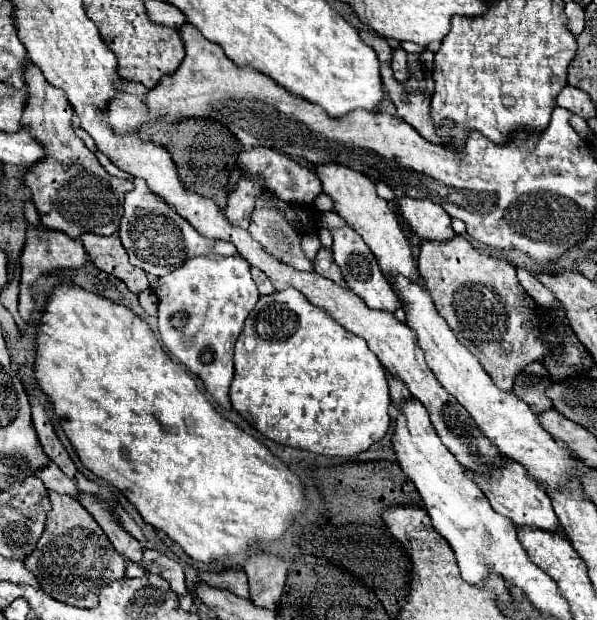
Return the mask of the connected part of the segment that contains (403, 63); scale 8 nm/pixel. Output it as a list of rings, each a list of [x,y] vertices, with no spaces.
[[[403,48],[393,50],[393,58],[391,58],[391,68],[393,68],[393,76],[399,82],[405,82],[409,78],[407,74],[407,52]]]

